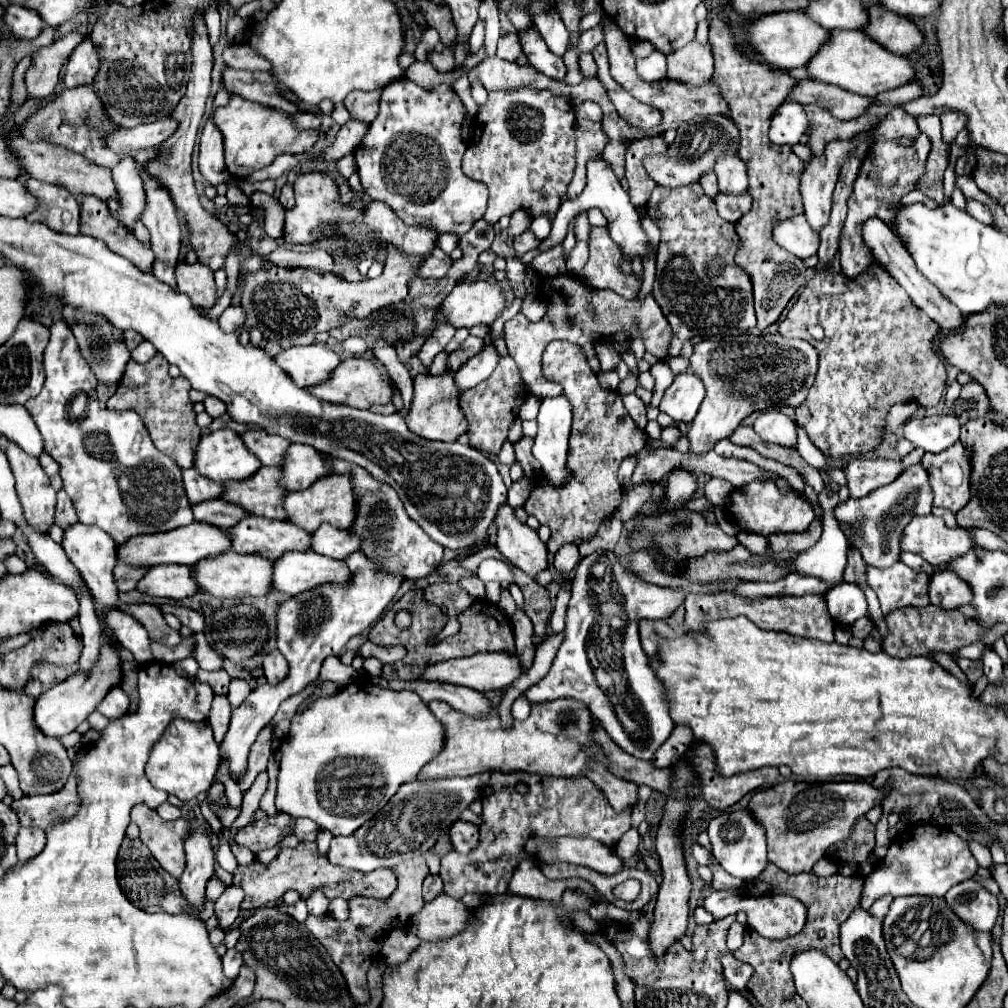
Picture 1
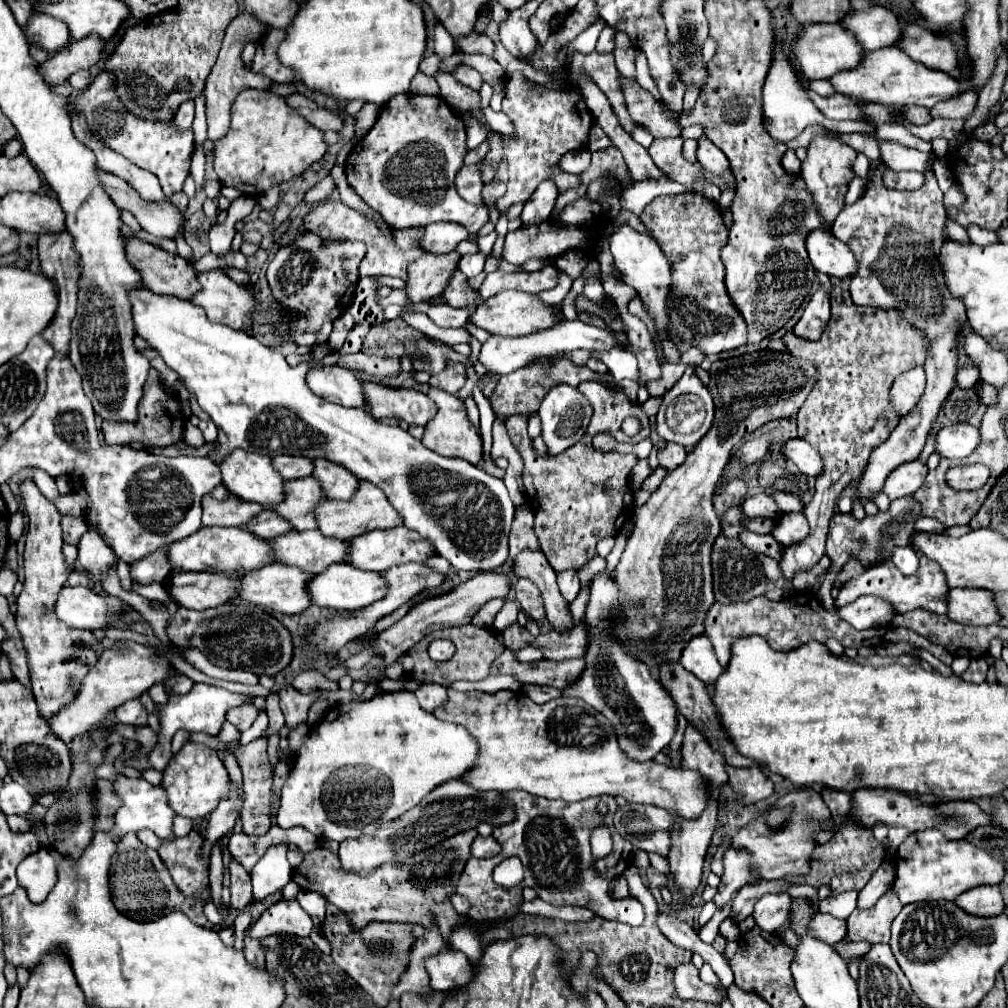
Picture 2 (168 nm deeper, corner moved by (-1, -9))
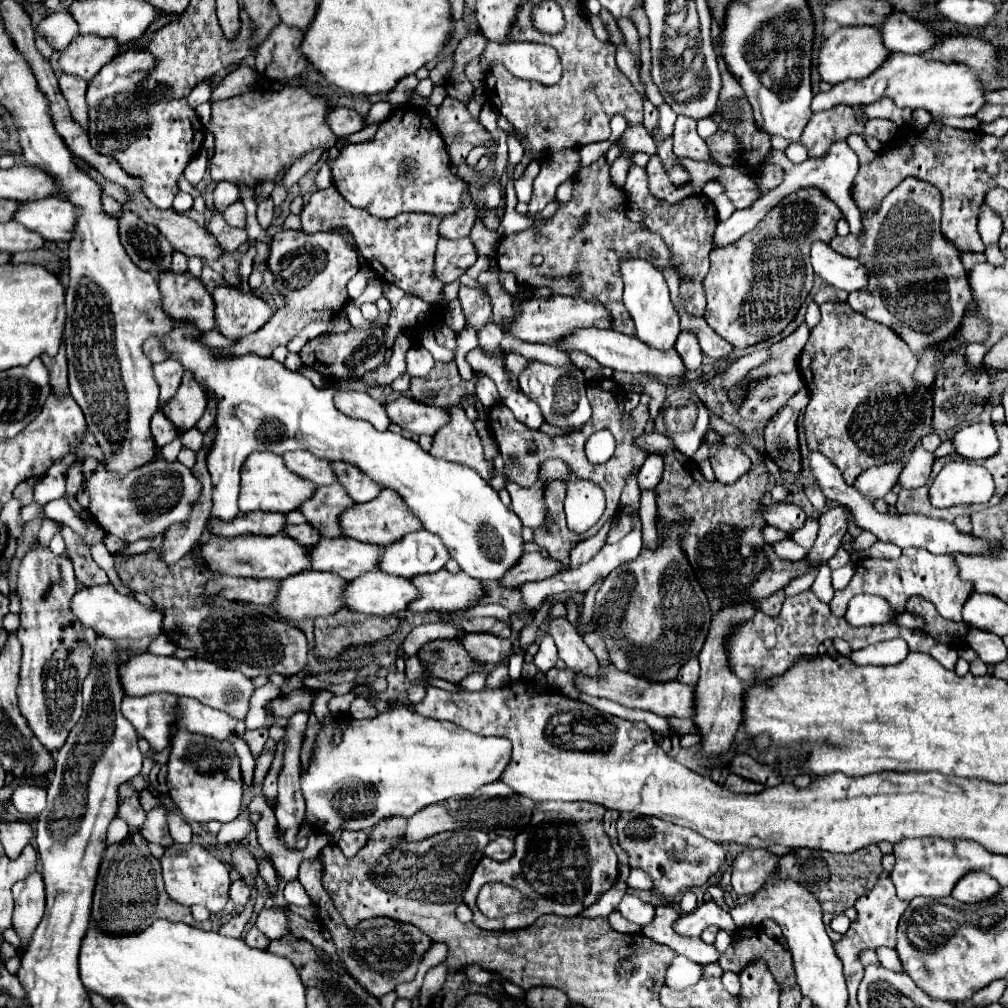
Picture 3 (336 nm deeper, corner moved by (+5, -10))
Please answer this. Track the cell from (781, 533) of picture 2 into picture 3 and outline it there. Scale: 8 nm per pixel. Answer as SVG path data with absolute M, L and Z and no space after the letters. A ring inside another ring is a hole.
M808 518L806 524L804 524L804 528L792 532L790 538L792 538L796 544L800 544L800 546L804 546L804 548L808 550L808 548L812 548L812 544L814 544L814 540L816 540L816 536L818 536L818 530L820 530L818 520Z

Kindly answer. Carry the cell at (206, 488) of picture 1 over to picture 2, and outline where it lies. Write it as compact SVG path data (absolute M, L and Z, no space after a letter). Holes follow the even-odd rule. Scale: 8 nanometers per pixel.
M218 485L208 495L202 497L202 525L220 525L220 527L240 527L254 515L262 513L262 505L242 501L236 495L230 495L226 487Z

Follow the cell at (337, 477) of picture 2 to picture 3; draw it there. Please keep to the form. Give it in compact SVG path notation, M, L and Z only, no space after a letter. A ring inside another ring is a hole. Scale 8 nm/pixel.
M332 462L332 468L336 468L336 476L340 476L338 482L356 502L370 502L384 490L382 484L374 482L370 476L360 472L360 468L354 468L348 462Z

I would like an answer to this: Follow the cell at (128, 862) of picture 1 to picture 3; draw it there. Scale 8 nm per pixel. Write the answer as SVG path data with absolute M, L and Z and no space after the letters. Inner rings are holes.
M130 834L122 842L110 844L108 852L104 854L96 890L94 890L94 904L92 904L92 920L98 926L100 932L112 934L112 936L124 936L124 934L138 934L146 930L154 920L164 918L170 922L184 922L188 926L200 926L194 918L188 906L182 906L164 890L162 882L162 868L160 860L154 858L148 850L148 858L142 860L128 860L122 858L122 848L148 848L148 842L140 834Z

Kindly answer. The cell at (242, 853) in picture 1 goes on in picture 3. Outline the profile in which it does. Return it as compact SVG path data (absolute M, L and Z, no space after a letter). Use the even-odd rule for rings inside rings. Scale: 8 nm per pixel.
M236 880L232 882L230 886L230 900L234 904L240 904L240 906L246 906L246 902L250 900L250 888L244 880Z

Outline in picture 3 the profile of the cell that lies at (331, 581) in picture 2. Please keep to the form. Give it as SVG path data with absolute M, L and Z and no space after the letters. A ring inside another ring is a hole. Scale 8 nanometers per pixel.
M368 572L368 576L360 576L360 580L352 580L344 592L346 608L364 612L364 614L378 614L378 616L398 614L418 598L420 598L420 592L408 578L386 574L386 572Z

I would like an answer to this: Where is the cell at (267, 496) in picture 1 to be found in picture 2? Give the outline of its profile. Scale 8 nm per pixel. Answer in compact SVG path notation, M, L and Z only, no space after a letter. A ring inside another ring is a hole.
M312 477L284 481L284 499L272 509L284 517L296 531L316 529L314 507L324 499L320 483Z

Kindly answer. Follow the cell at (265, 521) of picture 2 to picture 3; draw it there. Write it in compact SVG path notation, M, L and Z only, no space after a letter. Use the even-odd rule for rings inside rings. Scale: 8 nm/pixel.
M290 512L286 514L288 520L292 520L292 528L288 528L288 536L292 536L294 540L298 540L304 546L314 546L320 542L322 534L300 514L300 512Z

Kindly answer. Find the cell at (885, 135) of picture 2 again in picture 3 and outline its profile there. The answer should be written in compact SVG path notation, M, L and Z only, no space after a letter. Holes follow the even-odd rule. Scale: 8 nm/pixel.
M890 54L890 58L884 62L880 70L876 70L872 76L864 80L846 80L828 92L820 92L812 98L812 110L828 110L836 104L848 104L848 106L858 106L858 104L872 104L880 98L892 98L900 108L924 108L932 114L932 123L924 130L926 138L933 139L940 132L940 122L936 118L942 116L976 116L978 110L986 104L984 90L980 84L978 74L964 66L964 64L944 64L944 62L934 62L926 60L922 56L910 56L910 54Z

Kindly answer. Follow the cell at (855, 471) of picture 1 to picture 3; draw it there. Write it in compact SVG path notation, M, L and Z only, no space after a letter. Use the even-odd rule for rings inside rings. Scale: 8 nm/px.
M922 446L916 448L916 452L912 452L912 456L908 456L904 462L904 470L898 478L900 486L908 488L908 490L924 486L930 478L934 462L936 462L936 456L932 452L924 450Z

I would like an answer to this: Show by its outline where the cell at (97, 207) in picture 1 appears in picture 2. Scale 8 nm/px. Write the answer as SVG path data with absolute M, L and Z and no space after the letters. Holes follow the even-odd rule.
M124 235L124 247L126 247L126 257L128 257L130 265L142 275L142 283L152 293L190 299L190 295L194 295L194 291L198 291L198 283L194 283L194 275L196 273L190 267L190 261L180 257L178 253L164 251L158 245L146 243L146 241L138 239L138 237L126 237L126 235Z

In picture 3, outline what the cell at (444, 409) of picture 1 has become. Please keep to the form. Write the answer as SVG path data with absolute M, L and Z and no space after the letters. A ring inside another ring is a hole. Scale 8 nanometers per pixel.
M460 406L448 408L450 414L450 424L446 424L436 436L430 454L434 458L450 460L450 462L460 462L470 468L476 468L480 476L490 482L492 476L496 474L492 462L484 458L482 442L478 438L478 432L474 424L466 418L464 410Z

